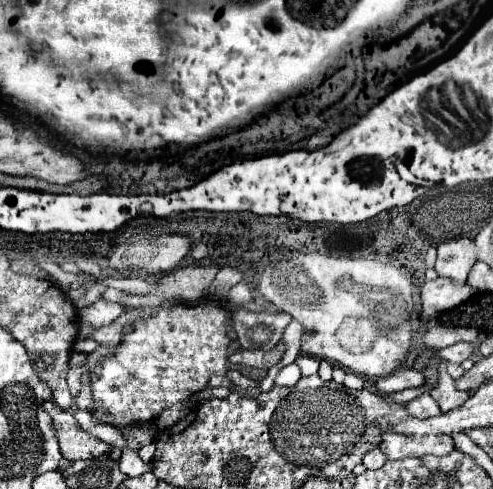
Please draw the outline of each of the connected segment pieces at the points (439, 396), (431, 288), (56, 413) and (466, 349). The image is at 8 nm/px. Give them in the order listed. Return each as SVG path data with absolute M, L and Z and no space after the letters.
M440 361L440 367L438 367L438 381L434 385L434 389L430 391L430 395L438 401L440 409L446 413L454 407L458 407L460 403L464 403L470 393L468 391L458 391L454 387L454 379L448 377L448 371L446 371L446 361Z
M438 277L422 285L422 323L436 319L440 313L458 307L472 295L468 283L458 285L450 279Z
M46 401L44 409L46 409L46 413L50 413L50 417L54 421L60 451L68 461L92 459L92 457L100 457L100 455L112 451L110 445L106 445L104 441L90 437L86 431L82 431L82 427L76 423L74 415L70 411L60 409L54 401Z
M462 341L462 343L456 343L456 345L450 345L450 347L442 349L442 351L438 351L438 355L440 355L442 359L450 361L450 363L462 363L462 361L470 359L472 353L474 353L472 345L470 345L470 343L464 343L464 341Z

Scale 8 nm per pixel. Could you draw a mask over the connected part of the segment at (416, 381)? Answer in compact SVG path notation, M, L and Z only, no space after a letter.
M396 369L394 373L378 379L374 383L376 391L380 395L390 395L390 393L398 393L404 389L412 389L412 387L420 387L424 383L424 375L420 371L414 369Z

